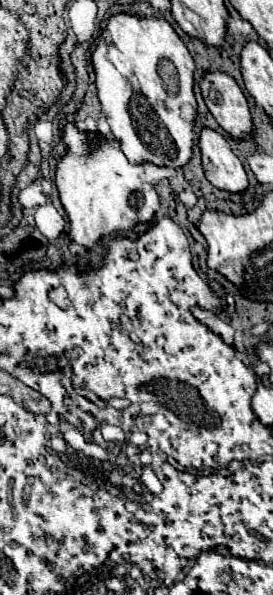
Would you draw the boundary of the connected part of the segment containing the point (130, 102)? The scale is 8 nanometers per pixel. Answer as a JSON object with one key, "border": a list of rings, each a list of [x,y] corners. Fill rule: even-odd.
{"border":[[[113,16],[97,42],[93,66],[103,114],[127,160],[133,164],[153,162],[169,168],[189,164],[193,158],[193,126],[197,116],[193,94],[195,62],[171,24],[163,18]],[[163,60],[169,60],[175,68],[171,78],[159,68]]]}

